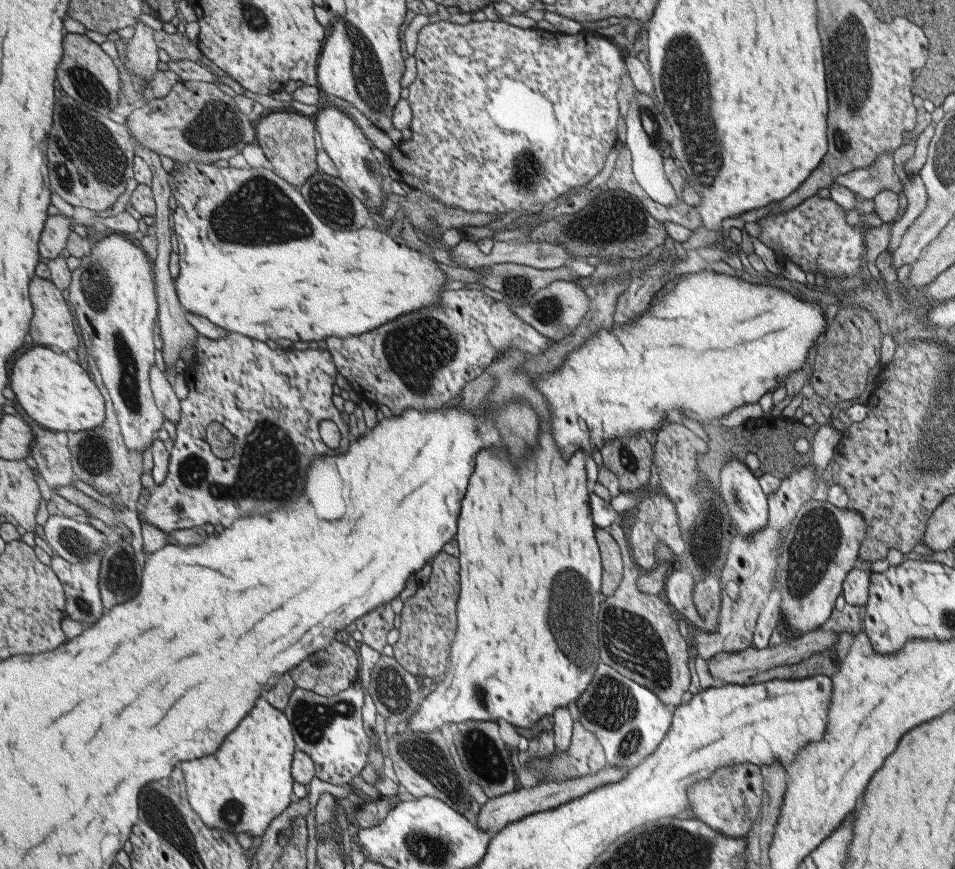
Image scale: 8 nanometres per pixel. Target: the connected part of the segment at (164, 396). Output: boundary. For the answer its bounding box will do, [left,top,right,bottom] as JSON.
[151,366,184,424]

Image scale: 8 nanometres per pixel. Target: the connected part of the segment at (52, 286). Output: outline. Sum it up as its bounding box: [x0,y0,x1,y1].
[31,277,80,350]

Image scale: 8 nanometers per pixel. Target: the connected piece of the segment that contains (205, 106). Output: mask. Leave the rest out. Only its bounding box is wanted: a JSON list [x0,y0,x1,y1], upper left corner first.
[128,82,258,162]

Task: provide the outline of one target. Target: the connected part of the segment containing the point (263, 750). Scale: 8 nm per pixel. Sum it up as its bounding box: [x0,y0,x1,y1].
[184,698,297,836]

